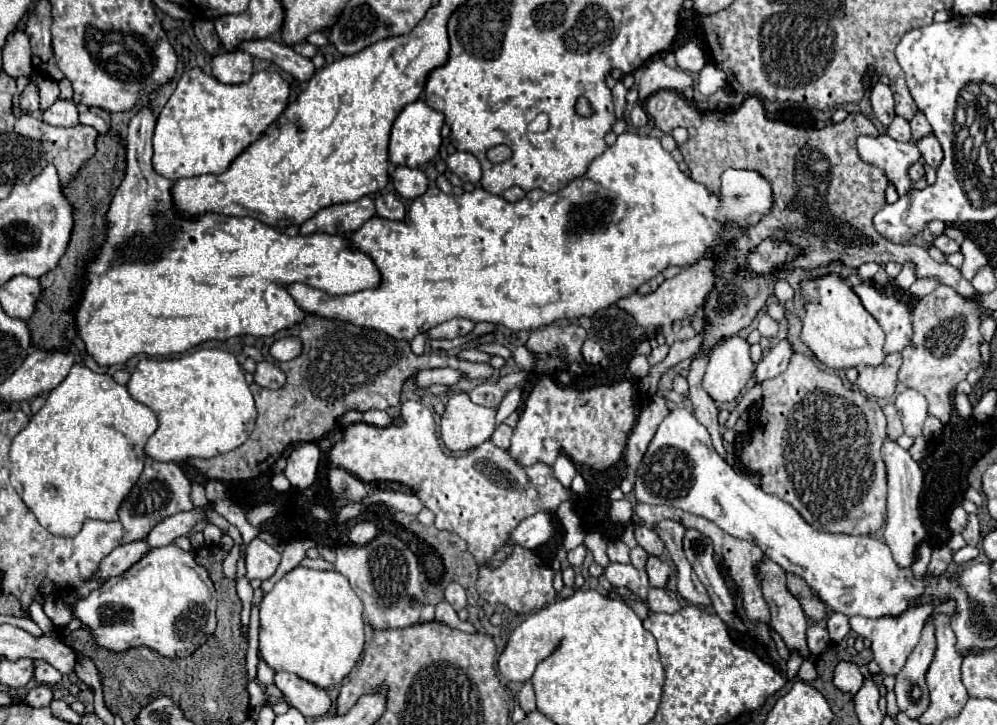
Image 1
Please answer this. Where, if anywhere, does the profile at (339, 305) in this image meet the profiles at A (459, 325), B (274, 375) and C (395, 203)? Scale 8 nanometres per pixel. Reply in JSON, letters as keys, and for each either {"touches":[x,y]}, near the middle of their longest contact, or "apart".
{"A":{"touches":[451,319]},"B":"apart","C":{"touches":[394,220]}}

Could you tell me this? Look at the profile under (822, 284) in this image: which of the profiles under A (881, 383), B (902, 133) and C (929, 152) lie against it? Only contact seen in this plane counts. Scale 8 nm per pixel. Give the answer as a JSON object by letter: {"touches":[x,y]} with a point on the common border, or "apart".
{"A":{"touches":[873,364]},"B":"apart","C":"apart"}

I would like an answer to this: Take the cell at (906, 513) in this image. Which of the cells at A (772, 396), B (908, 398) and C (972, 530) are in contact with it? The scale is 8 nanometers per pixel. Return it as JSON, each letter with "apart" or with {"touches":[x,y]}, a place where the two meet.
{"A":{"touches":[886,481]},"B":{"touches":[912,456]},"C":"apart"}

